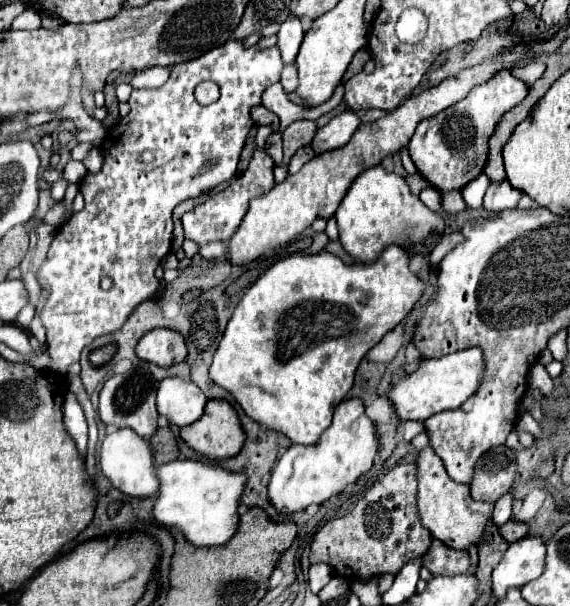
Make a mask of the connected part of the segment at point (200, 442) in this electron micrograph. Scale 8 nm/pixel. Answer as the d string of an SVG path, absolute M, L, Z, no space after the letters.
M209 400L201 420L197 420L191 426L181 428L181 438L185 440L185 444L193 452L197 452L197 454L201 454L201 456L205 456L207 460L213 460L213 462L237 456L241 446L243 446L243 442L245 442L245 434L243 434L243 428L239 424L237 412L225 400Z

